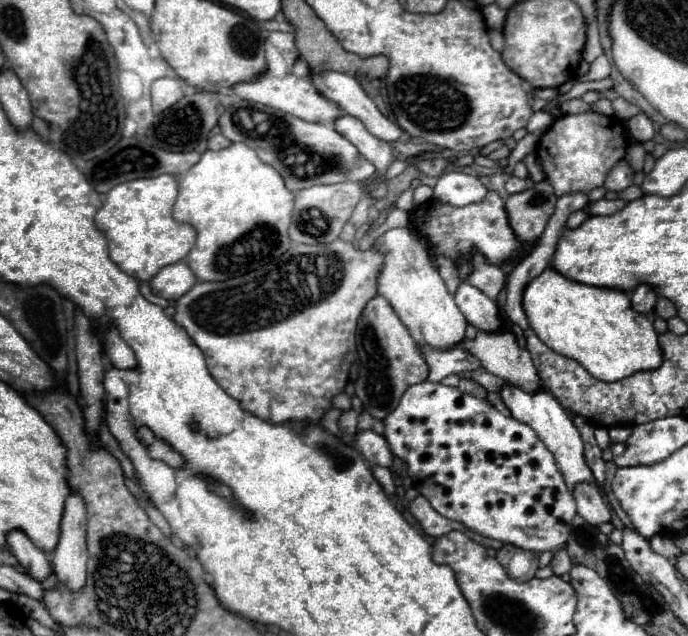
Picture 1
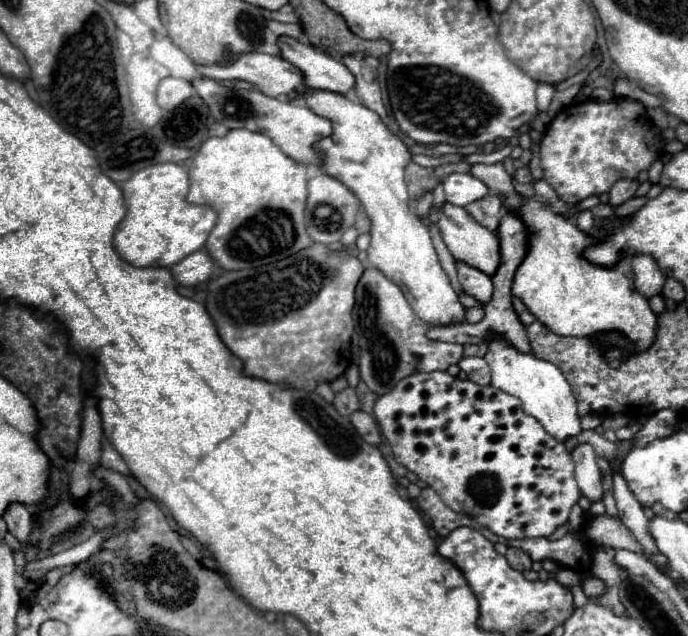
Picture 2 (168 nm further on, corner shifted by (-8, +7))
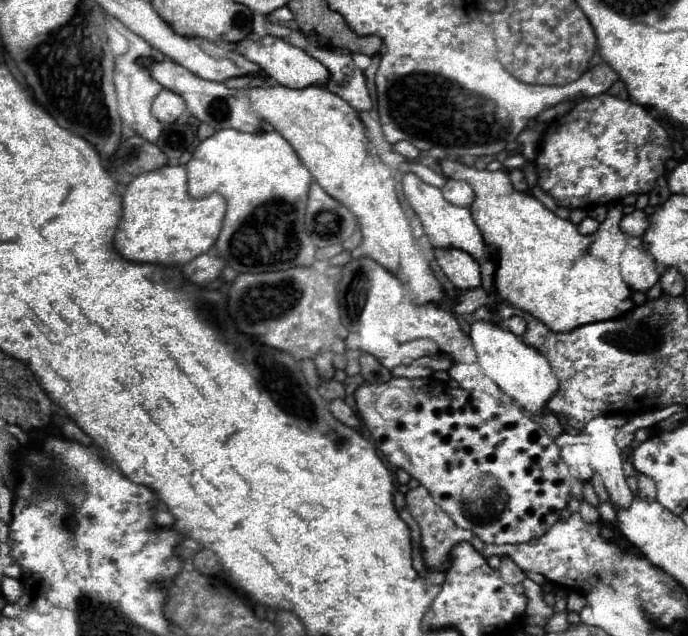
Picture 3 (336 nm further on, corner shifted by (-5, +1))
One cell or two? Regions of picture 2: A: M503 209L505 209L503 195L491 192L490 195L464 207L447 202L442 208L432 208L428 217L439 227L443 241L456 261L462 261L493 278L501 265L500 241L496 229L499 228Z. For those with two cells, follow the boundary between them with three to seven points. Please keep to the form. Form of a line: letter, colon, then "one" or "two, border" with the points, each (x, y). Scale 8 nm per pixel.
A: two, border (464, 207), (480, 224), (495, 232)

